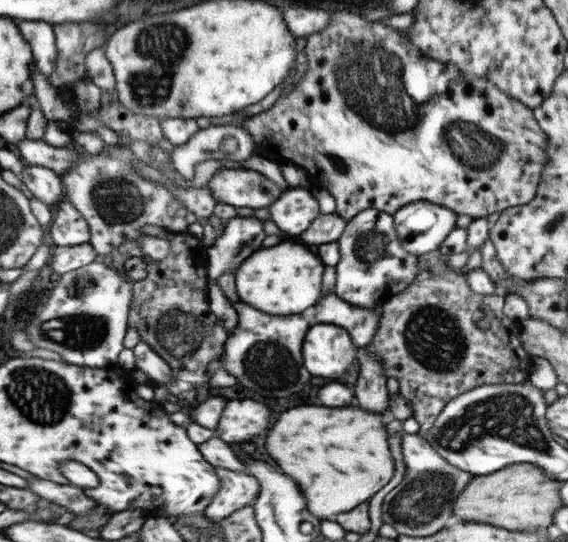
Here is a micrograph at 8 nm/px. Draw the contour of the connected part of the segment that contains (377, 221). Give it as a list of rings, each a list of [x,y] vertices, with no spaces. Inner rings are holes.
[[[367,208],[355,219],[347,221],[337,243],[340,258],[335,266],[334,294],[354,306],[382,306],[391,296],[413,284],[419,273],[419,258],[402,248],[393,216],[376,208]]]

